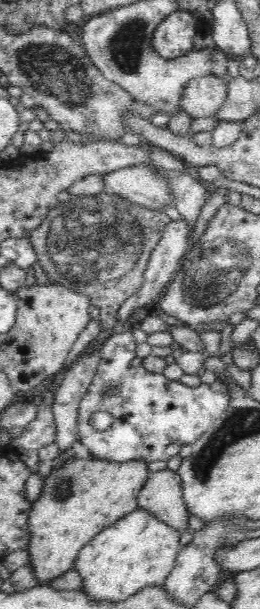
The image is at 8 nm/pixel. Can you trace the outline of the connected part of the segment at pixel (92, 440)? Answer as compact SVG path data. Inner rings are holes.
M132 331L114 333L110 335L102 346L102 359L97 366L96 374L81 398L77 410L77 429L79 441L88 448L92 455L100 459L108 459L116 464L126 464L129 460L142 459L147 464L156 460L170 460L178 454L184 444L196 442L202 434L209 431L214 423L220 420L222 413L229 407L229 390L221 382L212 384L201 383L199 386L190 387L180 381L169 380L163 373L150 373L144 367L132 367L130 362L136 357L136 341ZM110 386L117 386L117 395L105 397L103 393ZM104 410L114 416L113 423L104 431L98 431L90 425L90 415Z

